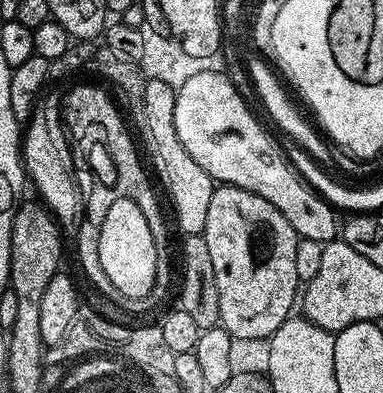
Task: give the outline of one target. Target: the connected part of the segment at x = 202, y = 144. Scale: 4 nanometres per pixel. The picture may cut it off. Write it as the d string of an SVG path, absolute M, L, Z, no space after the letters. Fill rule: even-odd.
M206 67L199 75L191 75L191 79L187 79L187 83L183 83L175 92L175 132L179 134L179 143L187 147L187 155L191 155L191 159L195 159L195 163L199 163L199 167L203 167L203 171L207 171L207 175L211 175L214 182L234 185L267 199L271 207L279 207L279 211L283 211L287 223L291 223L298 238L306 237L324 243L338 236L339 221L337 225L338 214L334 207L308 182L302 180L282 152L282 146L269 138L268 131L249 110L237 86L228 76L216 73L213 67Z

